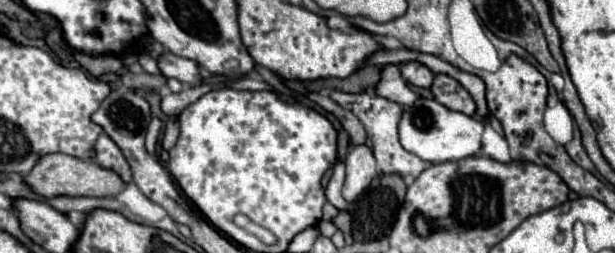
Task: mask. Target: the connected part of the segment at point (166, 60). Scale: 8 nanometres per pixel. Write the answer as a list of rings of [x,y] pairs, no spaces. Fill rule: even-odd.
[[[166,51],[158,59],[158,67],[166,77],[174,77],[186,85],[200,85],[202,83],[202,67],[196,61],[178,57],[170,51]]]

